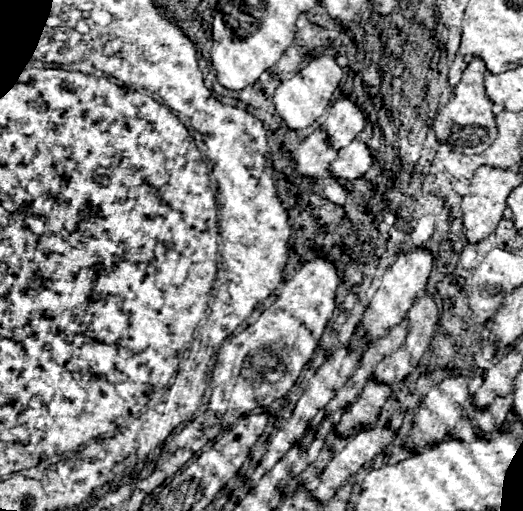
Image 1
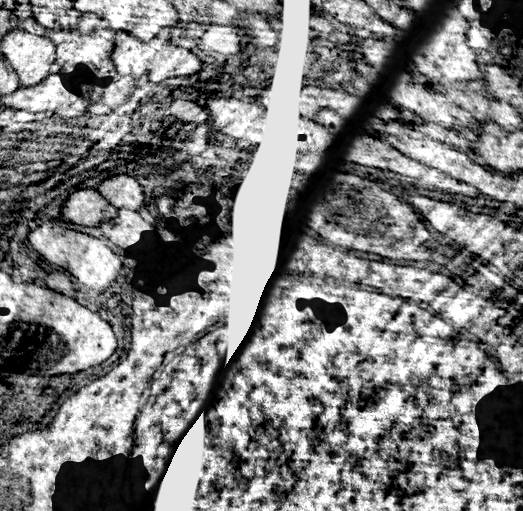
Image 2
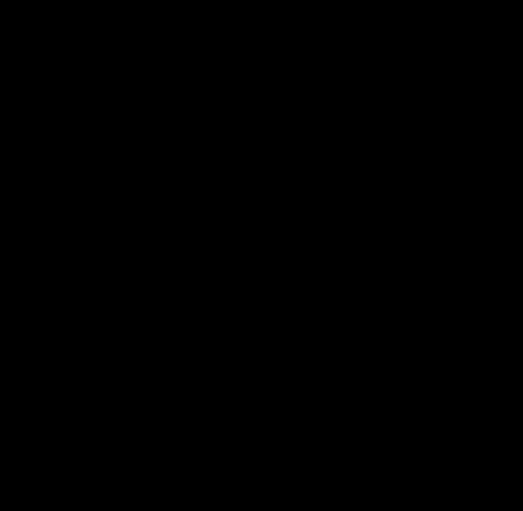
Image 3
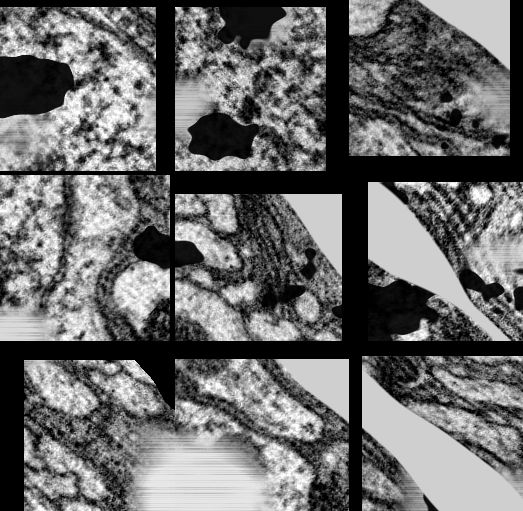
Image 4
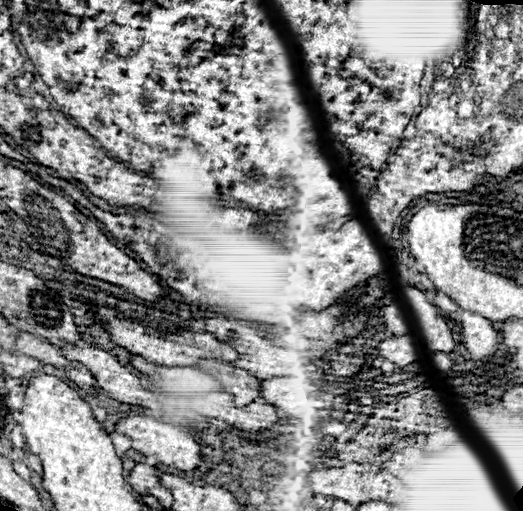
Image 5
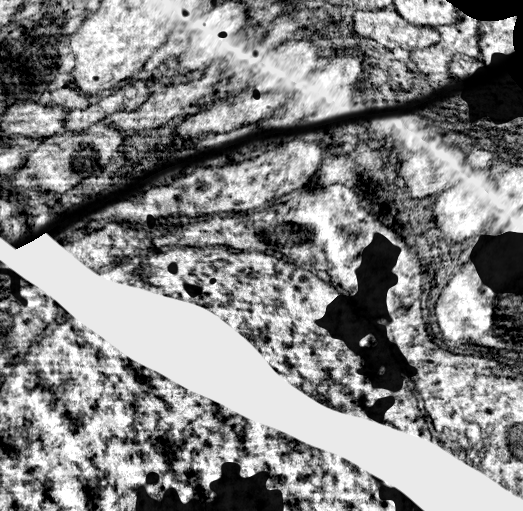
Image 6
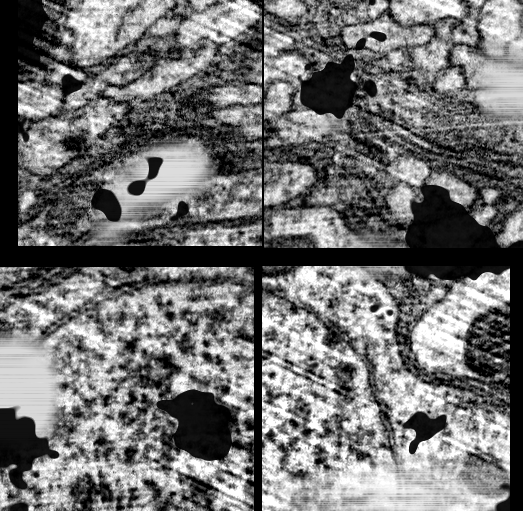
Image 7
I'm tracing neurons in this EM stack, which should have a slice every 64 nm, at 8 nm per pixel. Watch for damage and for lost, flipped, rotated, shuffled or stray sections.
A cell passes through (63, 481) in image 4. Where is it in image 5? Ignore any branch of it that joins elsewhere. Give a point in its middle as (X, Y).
(245, 386)

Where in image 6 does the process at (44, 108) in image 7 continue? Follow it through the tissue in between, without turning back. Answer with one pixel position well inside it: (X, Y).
(34, 121)

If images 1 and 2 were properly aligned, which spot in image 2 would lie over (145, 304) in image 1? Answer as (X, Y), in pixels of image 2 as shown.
(332, 344)

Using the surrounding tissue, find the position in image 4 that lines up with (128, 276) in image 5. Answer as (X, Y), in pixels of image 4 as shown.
(388, 487)

